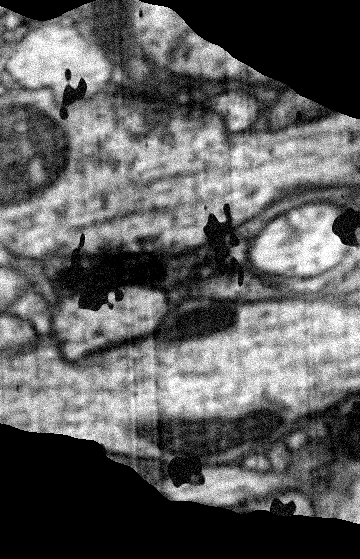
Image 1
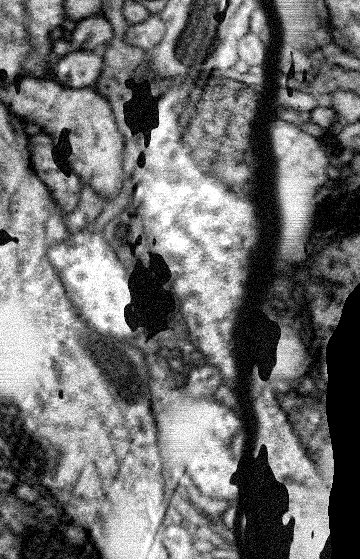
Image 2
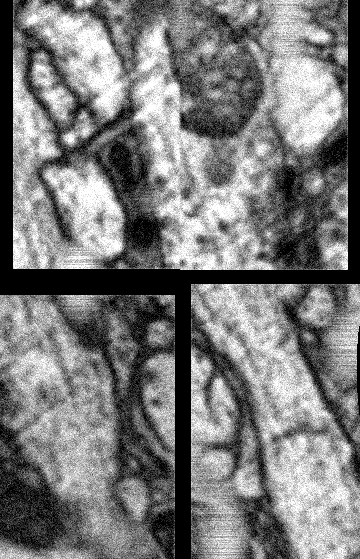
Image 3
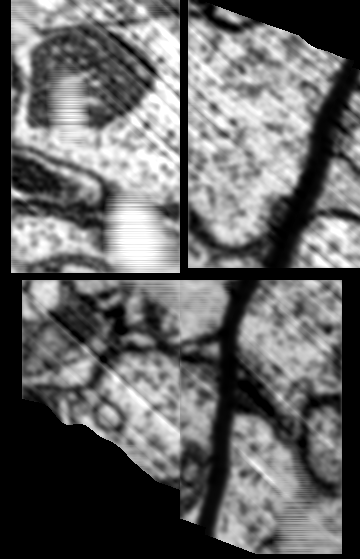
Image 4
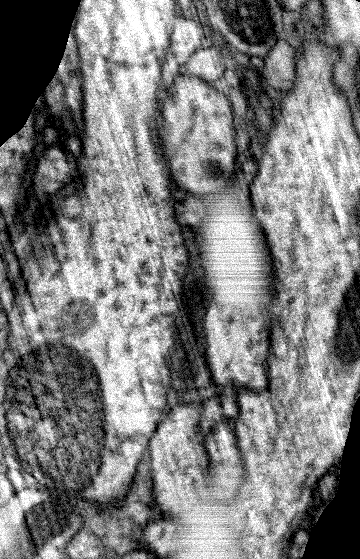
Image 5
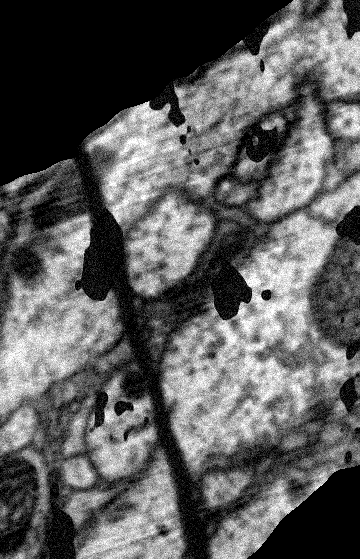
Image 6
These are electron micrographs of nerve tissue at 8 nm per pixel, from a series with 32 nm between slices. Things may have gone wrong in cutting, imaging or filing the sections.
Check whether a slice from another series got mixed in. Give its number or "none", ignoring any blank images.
4

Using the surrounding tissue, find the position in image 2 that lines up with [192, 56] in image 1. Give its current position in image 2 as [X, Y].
[330, 301]

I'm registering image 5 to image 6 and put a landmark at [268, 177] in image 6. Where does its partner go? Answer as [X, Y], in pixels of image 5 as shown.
[198, 442]

